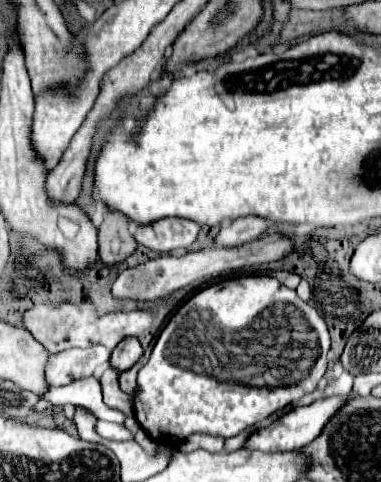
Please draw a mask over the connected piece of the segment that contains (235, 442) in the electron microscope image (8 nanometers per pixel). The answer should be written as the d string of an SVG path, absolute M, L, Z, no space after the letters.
M249 427L247 431L243 431L243 433L239 433L239 435L235 435L235 437L231 437L231 439L227 439L225 441L225 451L237 451L237 449L241 449L243 445L245 445L245 441L247 441L247 437L253 433L253 431L257 431L257 427Z

